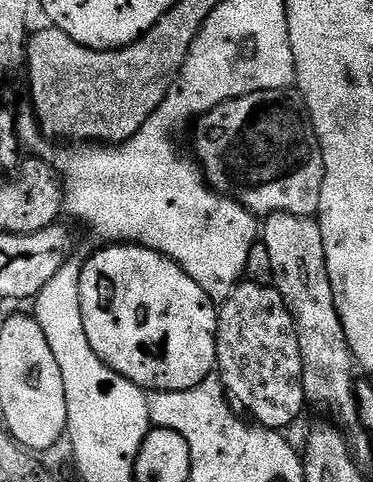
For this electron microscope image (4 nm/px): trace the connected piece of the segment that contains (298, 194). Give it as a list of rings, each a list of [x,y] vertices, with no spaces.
[[[291,90],[259,91],[226,101],[195,120],[196,136],[192,147],[196,150],[198,164],[207,184],[213,191],[243,205],[257,217],[286,213],[312,217],[320,210],[324,162],[320,142],[312,128],[303,99]]]

